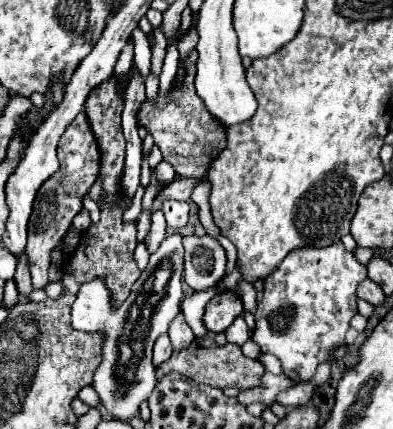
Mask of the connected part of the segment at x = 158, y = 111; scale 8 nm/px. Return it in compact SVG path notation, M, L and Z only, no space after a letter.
M192 50L186 60L188 74L186 74L186 82L182 88L172 88L166 96L160 94L156 104L146 100L144 108L140 108L140 126L152 132L154 142L158 144L164 160L170 162L180 176L192 176L192 178L200 178L204 174L204 168L208 166L208 156L216 148L220 150L226 148L224 128L220 128L220 124L216 124L216 120L208 116L202 100L196 98L196 90L194 90L196 58L198 54L196 50Z

